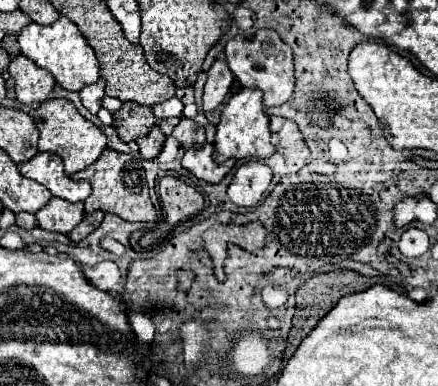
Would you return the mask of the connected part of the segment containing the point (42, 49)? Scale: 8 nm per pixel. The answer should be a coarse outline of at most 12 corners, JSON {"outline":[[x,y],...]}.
{"outline":[[68,17],[30,23],[22,55],[68,91],[100,79],[98,59]]}

